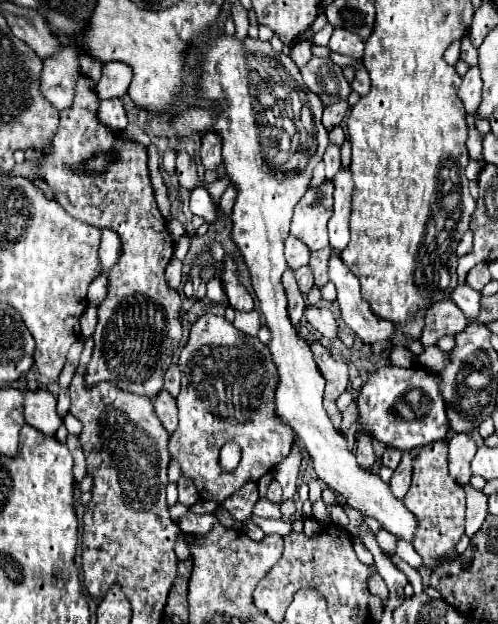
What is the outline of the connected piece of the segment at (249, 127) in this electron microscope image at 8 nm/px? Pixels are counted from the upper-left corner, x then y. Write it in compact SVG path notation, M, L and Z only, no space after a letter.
M218 35L214 41L208 41L202 47L202 61L200 61L200 81L196 85L196 99L190 103L190 107L198 109L216 109L216 123L210 127L216 135L222 139L222 163L226 169L226 175L230 183L238 189L236 203L232 207L232 241L238 247L238 253L242 255L250 277L252 277L252 289L254 297L258 299L258 311L264 317L266 327L270 329L270 343L268 349L272 353L272 361L278 369L278 387L276 387L276 417L288 425L294 435L302 441L304 449L312 457L314 471L320 481L324 481L332 491L342 495L346 503L350 503L354 509L366 513L368 517L376 517L382 523L382 529L390 531L398 539L412 541L412 533L416 531L416 517L404 507L400 499L396 499L390 493L390 485L384 483L378 475L372 471L360 469L356 463L356 457L346 447L346 439L338 429L334 429L328 413L322 407L322 393L324 393L324 377L312 357L308 341L298 333L298 329L292 327L288 319L288 301L282 287L282 273L288 267L284 261L284 239L290 231L290 219L292 209L300 201L300 197L306 193L308 181L312 177L312 169L316 163L322 161L322 155L328 147L328 131L322 125L322 101L312 93L302 77L300 69L294 65L294 61L284 55L276 53L270 43L262 43L260 39L246 37L244 41L238 41L234 35Z

